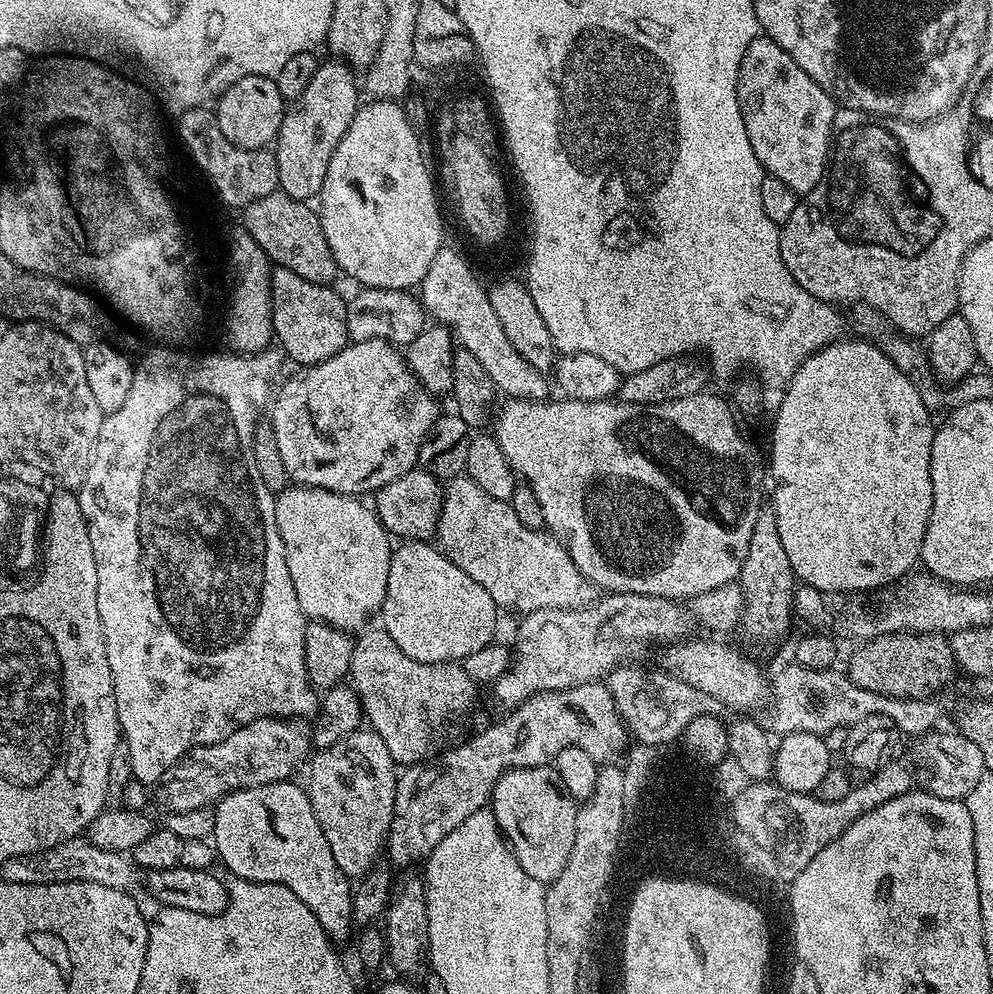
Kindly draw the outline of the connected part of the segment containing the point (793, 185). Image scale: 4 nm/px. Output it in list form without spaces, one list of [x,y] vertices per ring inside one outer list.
[[[763,34],[754,37],[750,46],[746,46],[736,83],[736,97],[750,146],[765,173],[786,182],[797,197],[812,192],[814,186],[824,179],[830,163],[830,149],[834,144],[832,123],[838,111],[836,101],[818,86],[818,82],[814,82],[814,78],[810,78],[810,74],[806,74],[806,70],[802,70],[802,66],[798,66],[798,62],[794,62],[794,58],[790,58],[790,54],[786,54],[786,50],[782,50],[782,46],[778,46],[778,42]]]

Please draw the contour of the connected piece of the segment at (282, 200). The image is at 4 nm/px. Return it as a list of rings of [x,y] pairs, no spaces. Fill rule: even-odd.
[[[277,190],[266,194],[266,198],[254,198],[254,202],[244,207],[242,226],[248,231],[250,238],[258,242],[273,265],[294,270],[294,274],[306,278],[306,282],[331,285],[332,279],[338,276],[336,259],[326,242],[317,209],[308,207],[312,206]]]

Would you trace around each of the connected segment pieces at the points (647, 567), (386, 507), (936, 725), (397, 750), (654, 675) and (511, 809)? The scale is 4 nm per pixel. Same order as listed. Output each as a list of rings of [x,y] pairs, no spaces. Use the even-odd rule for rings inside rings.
[[[705,390],[699,392],[696,396],[690,398],[678,398],[677,400],[671,400],[665,404],[623,404],[618,398],[609,398],[600,401],[578,401],[567,398],[559,398],[560,400],[549,399],[547,402],[541,402],[539,400],[517,400],[513,399],[508,402],[508,405],[504,408],[504,413],[500,416],[500,421],[495,421],[494,435],[496,441],[502,446],[502,452],[506,454],[506,458],[510,462],[513,472],[517,477],[523,478],[534,490],[538,502],[542,506],[542,514],[544,515],[545,525],[549,529],[555,530],[561,537],[568,536],[566,539],[566,547],[569,553],[572,555],[572,560],[578,566],[580,573],[585,576],[591,584],[597,589],[606,589],[609,593],[614,592],[633,592],[634,594],[650,594],[651,596],[661,596],[667,600],[675,600],[677,602],[685,602],[684,600],[691,601],[693,598],[697,598],[702,595],[703,592],[712,591],[716,587],[722,587],[726,583],[735,581],[740,575],[742,566],[746,562],[746,552],[750,550],[750,538],[754,534],[754,524],[758,522],[758,516],[760,509],[765,507],[766,504],[766,492],[764,496],[764,476],[766,480],[766,464],[760,461],[760,452],[747,440],[746,437],[740,433],[740,428],[736,425],[737,413],[731,412],[728,409],[728,404],[720,396],[711,396],[711,391]]]
[[[417,466],[402,474],[402,478],[394,478],[394,482],[386,482],[386,486],[376,489],[374,511],[381,526],[393,537],[401,536],[399,539],[404,542],[428,542],[440,531],[440,515],[444,508],[445,493],[445,485],[438,477]]]
[[[790,662],[788,666],[782,667],[776,674],[772,684],[772,694],[770,696],[770,704],[768,708],[758,716],[758,721],[766,732],[771,735],[785,736],[790,733],[814,733],[816,735],[827,735],[828,732],[838,728],[845,729],[856,724],[862,718],[869,717],[870,714],[894,714],[898,724],[906,730],[918,730],[921,735],[928,731],[935,731],[939,729],[945,722],[946,718],[951,715],[946,703],[935,703],[932,700],[927,703],[928,716],[924,716],[924,706],[922,704],[902,704],[902,699],[898,702],[892,702],[887,695],[875,694],[870,690],[863,690],[860,686],[854,684],[849,679],[847,673],[843,671],[836,671],[836,668],[829,668],[825,670],[810,669],[798,663]]]
[[[380,626],[356,640],[350,684],[360,697],[371,730],[386,742],[390,757],[400,766],[422,764],[435,757],[452,728],[452,720],[471,714],[478,691],[463,663],[423,664],[412,660],[397,650],[394,638]]]
[[[618,666],[610,672],[606,678],[608,689],[611,690],[615,698],[616,708],[620,712],[620,717],[625,725],[629,728],[631,735],[640,740],[644,746],[653,746],[664,748],[664,745],[672,743],[674,740],[679,741],[683,735],[686,726],[690,725],[697,718],[702,717],[727,717],[730,709],[724,705],[718,698],[711,696],[690,684],[686,684],[675,673],[662,672],[660,670],[646,670],[636,666]]]
[[[555,767],[512,768],[496,784],[490,810],[500,823],[516,860],[539,884],[548,886],[570,861],[575,842],[578,804],[572,799]]]

